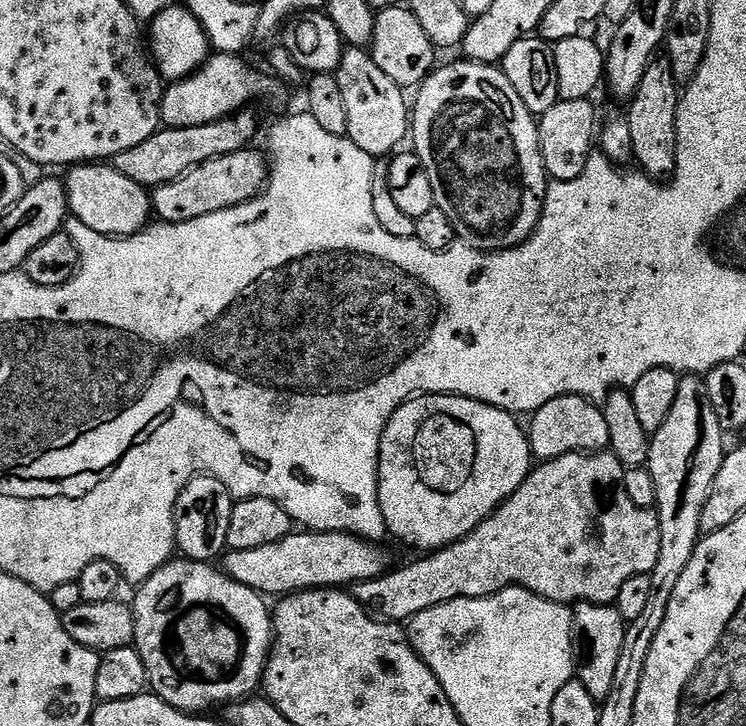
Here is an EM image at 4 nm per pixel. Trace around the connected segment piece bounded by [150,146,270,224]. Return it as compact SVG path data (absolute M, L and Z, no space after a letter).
M249 146L234 154L226 154L222 158L210 158L210 162L202 162L202 166L194 166L174 182L151 189L155 219L165 224L194 222L194 218L230 210L259 196L266 187L270 168L266 163L265 153L255 152L254 149L255 147Z

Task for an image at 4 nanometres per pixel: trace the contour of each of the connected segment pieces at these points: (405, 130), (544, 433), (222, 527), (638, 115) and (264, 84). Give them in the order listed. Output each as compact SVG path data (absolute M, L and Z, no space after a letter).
M360 46L345 47L342 54L342 62L335 70L335 78L342 90L342 98L346 101L346 122L348 123L349 140L354 141L366 154L374 158L388 158L401 147L403 140L410 136L410 100L405 89L399 88L382 70L378 70L378 62L374 62L371 51Z
M559 396L546 406L531 413L532 425L527 425L526 435L537 461L553 460L571 452L602 452L608 448L610 429L606 427L604 409L585 396Z
M196 476L185 486L174 506L174 544L183 559L207 564L223 557L228 548L233 503L230 490L226 490L226 486L222 486L222 482L213 476Z
M653 59L652 65L642 74L642 82L638 82L638 90L627 101L626 115L630 122L630 142L634 142L635 163L640 164L639 171L651 176L657 182L664 182L676 170L676 111L680 105L682 92L670 70L667 59Z
M216 52L209 55L208 63L202 65L199 70L185 78L169 83L164 89L164 97L160 103L160 119L165 128L189 128L190 126L206 126L215 120L221 120L232 113L249 107L251 100L256 100L259 96L272 96L278 89L278 84L271 75L263 76L260 72L255 72L244 60L239 60L239 55L231 52Z

